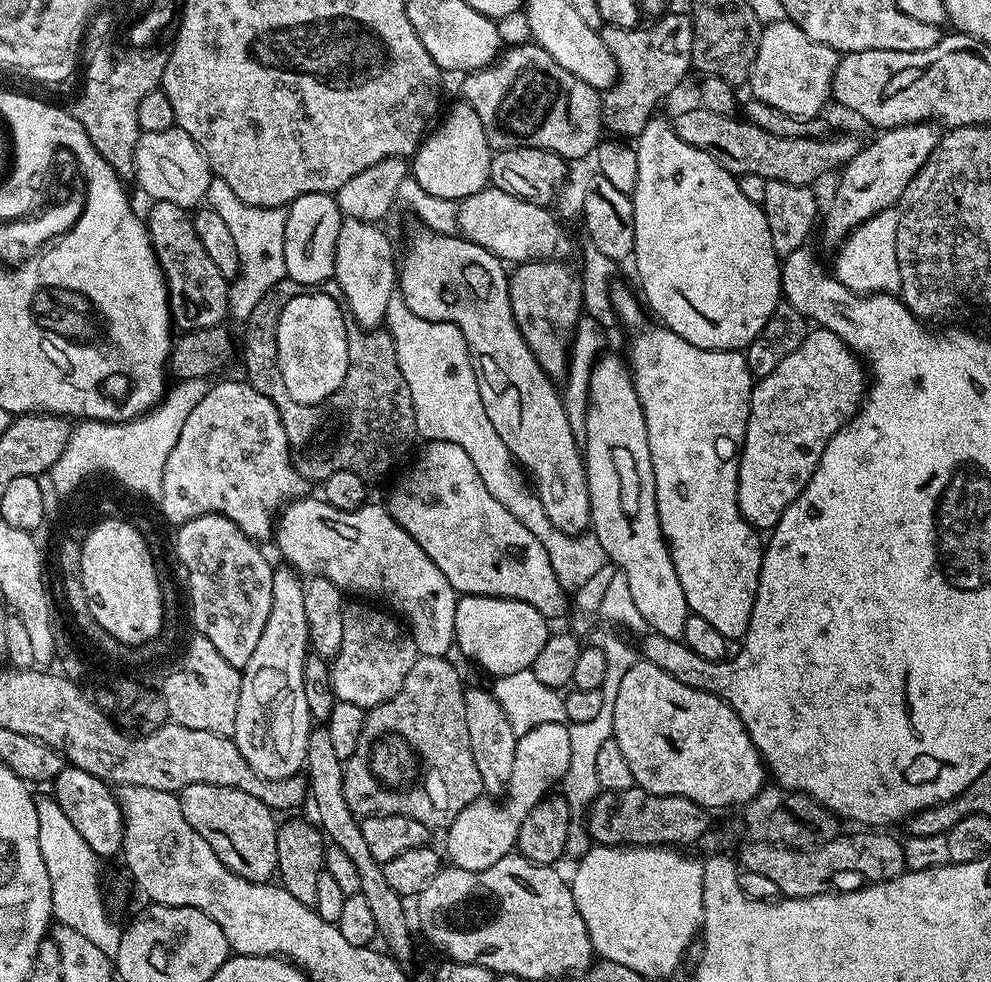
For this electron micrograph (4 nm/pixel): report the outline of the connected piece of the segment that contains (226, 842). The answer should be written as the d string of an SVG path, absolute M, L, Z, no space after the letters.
M191 784L179 792L182 818L190 822L206 842L210 842L210 850L218 854L218 858L235 874L246 878L250 882L259 884L271 881L276 876L276 863L278 862L278 842L276 830L278 820L275 820L273 809L267 808L262 801L230 786L214 786L213 784Z

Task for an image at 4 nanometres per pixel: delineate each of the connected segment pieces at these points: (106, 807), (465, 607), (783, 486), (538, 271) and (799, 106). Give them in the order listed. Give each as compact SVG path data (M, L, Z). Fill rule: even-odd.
M66 766L56 775L54 781L54 797L66 817L74 824L74 829L82 834L93 854L99 858L121 855L124 847L124 815L120 803L116 800L116 792L105 781L99 780L81 768Z
M461 595L454 610L455 647L469 656L492 678L529 671L538 658L538 650L546 646L550 635L549 621L541 612L526 602L497 596Z
M816 326L809 331L794 354L789 354L774 369L774 374L759 377L752 389L750 418L738 466L738 506L740 513L757 530L771 530L782 518L786 506L802 494L822 458L822 450L832 435L860 410L866 395L866 368L859 356L830 330Z
M531 260L511 269L508 278L510 306L526 346L538 358L545 374L554 382L560 382L568 374L568 354L572 333L580 320L583 306L583 282L581 273L571 268L568 262L555 260Z
M773 20L760 29L758 50L746 84L752 87L755 99L786 114L811 120L821 115L824 103L829 103L834 70L840 58L841 53L822 42L814 42L791 20Z

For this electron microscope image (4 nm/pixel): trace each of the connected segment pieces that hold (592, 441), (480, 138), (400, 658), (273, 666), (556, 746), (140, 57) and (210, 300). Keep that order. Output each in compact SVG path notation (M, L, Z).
M605 354L596 361L590 374L590 394L586 410L586 426L582 437L584 467L592 494L592 514L590 517L591 535L602 542L609 561L619 571L626 574L630 590L638 598L648 596L646 604L646 624L658 634L679 637L686 626L690 614L686 594L682 594L678 574L672 570L670 550L664 542L662 526L656 523L656 487L654 486L654 466L650 462L650 446L646 438L646 418L642 414L642 402L634 390L632 370L625 357Z
M457 102L446 112L443 113L444 121L442 116L439 123L421 139L416 155L410 160L410 176L418 182L418 186L422 186L422 190L426 190L426 194L459 202L489 187L494 149L486 142L486 134L482 134L482 121L469 104Z
M368 602L356 603L360 604L345 603L342 644L330 667L337 700L354 702L354 706L367 710L385 704L402 690L402 682L406 682L406 674L414 666L418 649L411 631L391 611Z
M277 567L272 573L274 598L270 618L266 618L266 630L262 630L262 638L258 638L254 655L242 669L238 714L234 722L238 750L242 750L242 758L250 762L263 780L281 780L297 775L304 768L308 736L314 727L306 706L306 690L302 686L304 660L310 655L303 605L305 585L295 568L283 567Z
M564 722L539 724L517 739L514 750L514 770L510 770L510 782L506 785L506 799L497 802L481 798L470 802L466 810L458 814L446 829L448 856L451 867L462 870L486 870L498 862L498 858L513 855L518 830L526 822L526 814L561 783L570 762L569 725Z
M148 12L140 20L136 36L148 44L116 44L107 42L87 61L88 73L84 76L84 93L74 107L76 121L86 130L86 138L110 162L112 169L121 178L135 173L134 150L138 146L141 131L138 126L138 106L146 94L161 87L169 49L160 44L152 44L164 36L164 20Z
M161 200L155 201L151 207L146 215L148 236L152 240L156 260L164 272L164 280L168 283L168 305L175 327L191 330L223 325L224 319L227 321L230 316L230 281L222 274L222 270L218 270L218 266L214 266L210 254L206 254L202 248L189 209Z

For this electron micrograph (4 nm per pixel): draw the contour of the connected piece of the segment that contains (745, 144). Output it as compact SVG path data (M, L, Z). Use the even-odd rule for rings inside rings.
M703 106L695 107L678 113L676 120L671 121L672 128L678 138L682 138L682 142L690 142L690 146L710 154L710 158L714 158L718 166L737 178L742 174L758 174L758 178L766 181L812 186L819 176L843 169L862 147L862 140L856 136L778 138L778 134L766 134L766 130L735 115L714 114L714 110L706 110Z

